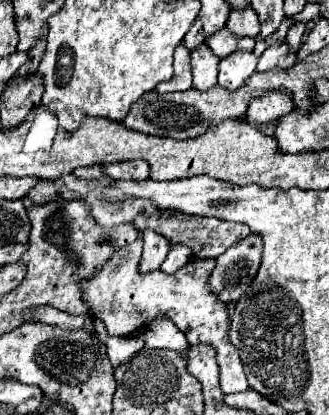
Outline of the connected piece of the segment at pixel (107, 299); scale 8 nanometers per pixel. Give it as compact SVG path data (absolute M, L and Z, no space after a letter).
M137 238L133 244L115 248L113 256L105 262L105 266L97 268L91 278L79 282L79 290L89 312L105 324L109 336L127 336L141 326L149 326L157 316L167 316L185 336L191 346L195 344L211 344L217 352L221 390L225 394L243 392L249 388L243 364L239 360L239 352L229 342L229 314L227 306L217 300L213 292L209 292L205 280L213 260L191 260L187 266L177 270L175 274L165 274L161 270L141 274L139 272L139 256L141 256L143 240Z

